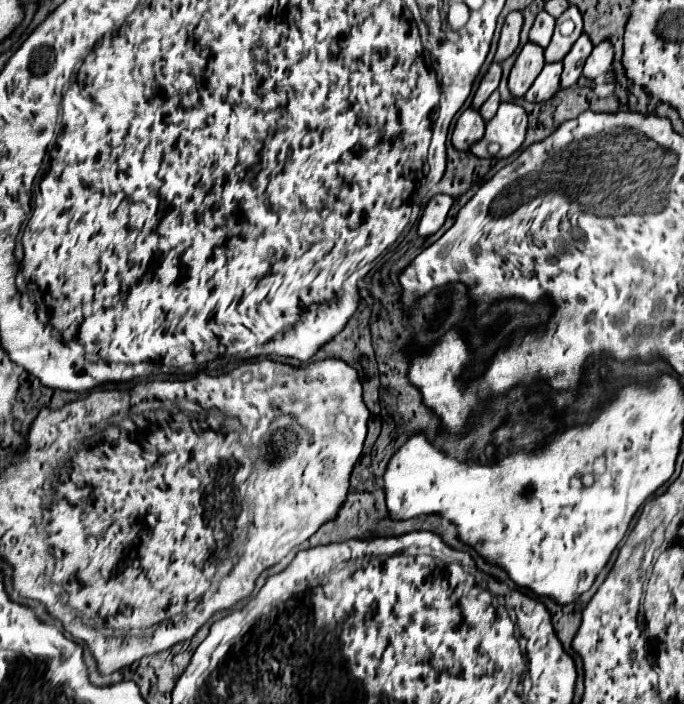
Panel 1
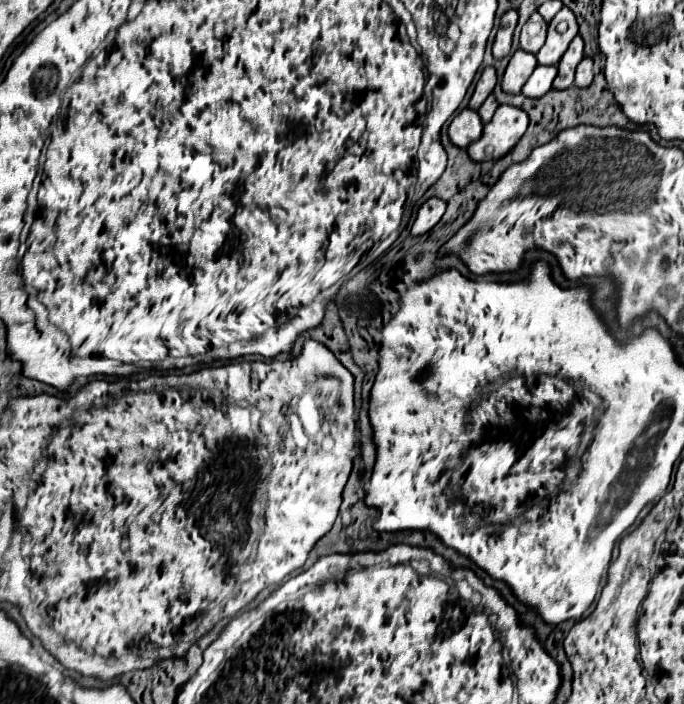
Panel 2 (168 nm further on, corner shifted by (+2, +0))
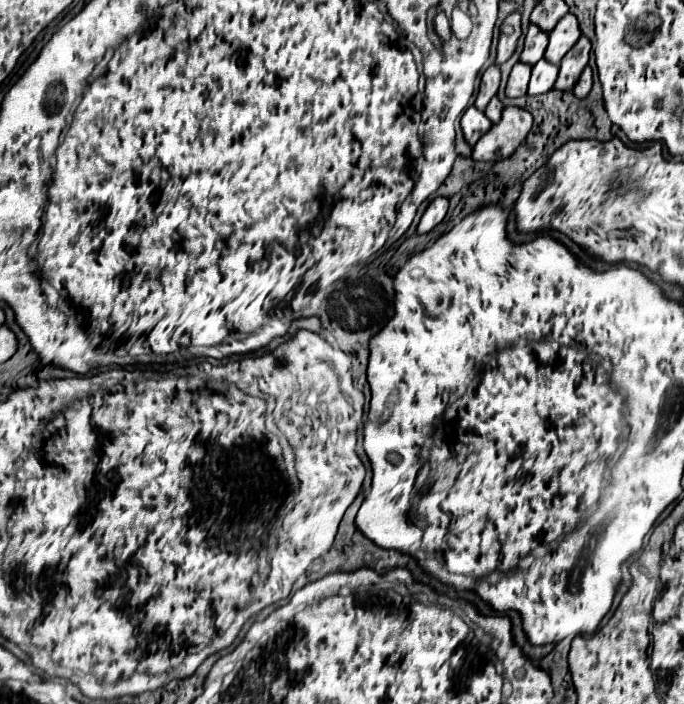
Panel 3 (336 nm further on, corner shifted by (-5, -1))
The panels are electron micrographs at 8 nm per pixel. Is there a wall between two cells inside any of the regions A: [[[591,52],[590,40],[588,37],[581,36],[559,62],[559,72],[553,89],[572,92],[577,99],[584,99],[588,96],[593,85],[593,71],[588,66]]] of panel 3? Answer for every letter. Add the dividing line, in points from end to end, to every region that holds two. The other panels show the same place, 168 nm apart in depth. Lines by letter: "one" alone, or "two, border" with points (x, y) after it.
A: two, border (587, 65), (579, 74), (579, 77), (570, 89), (571, 91)

